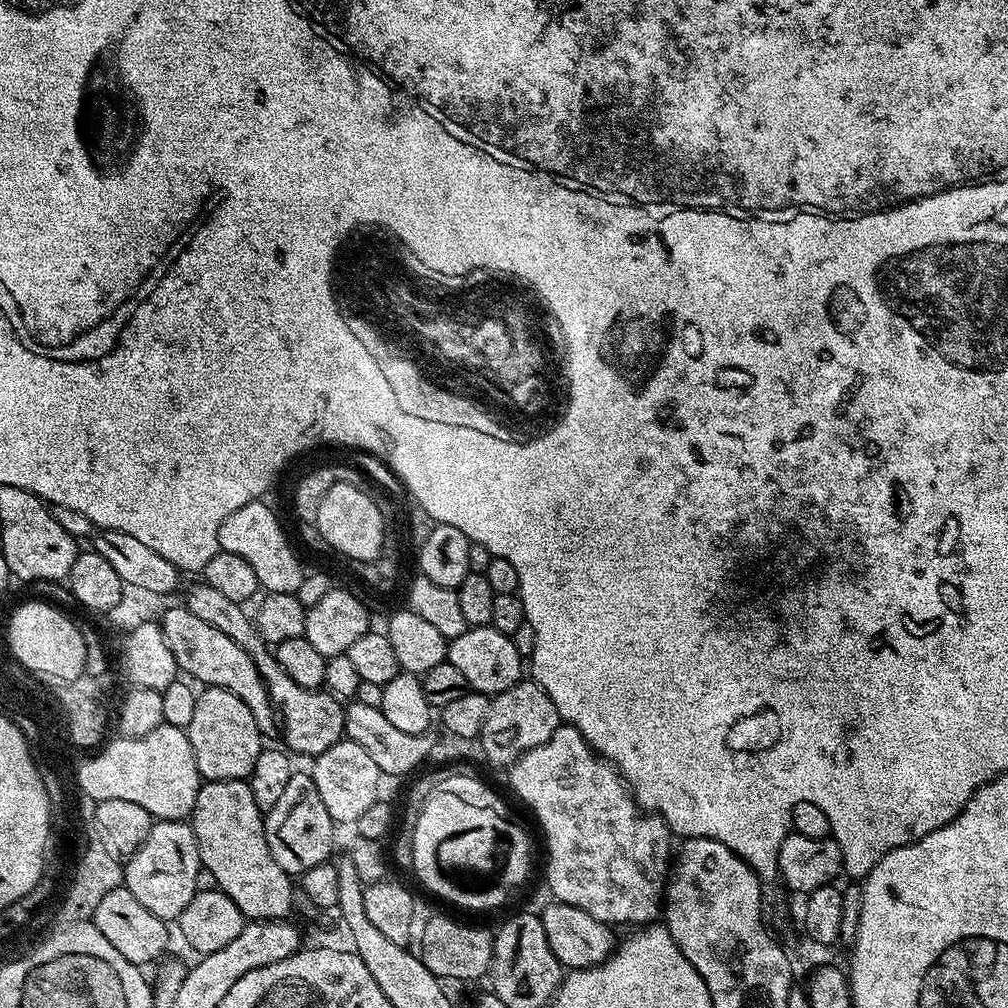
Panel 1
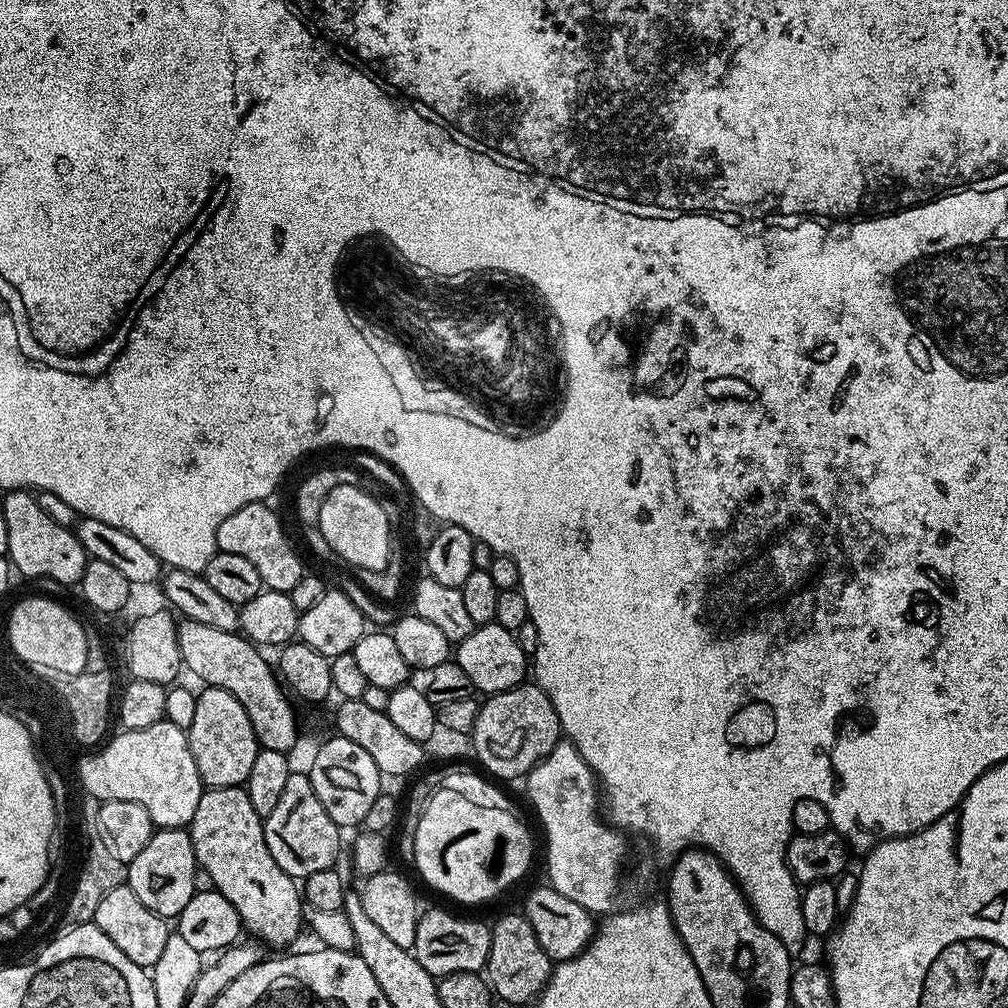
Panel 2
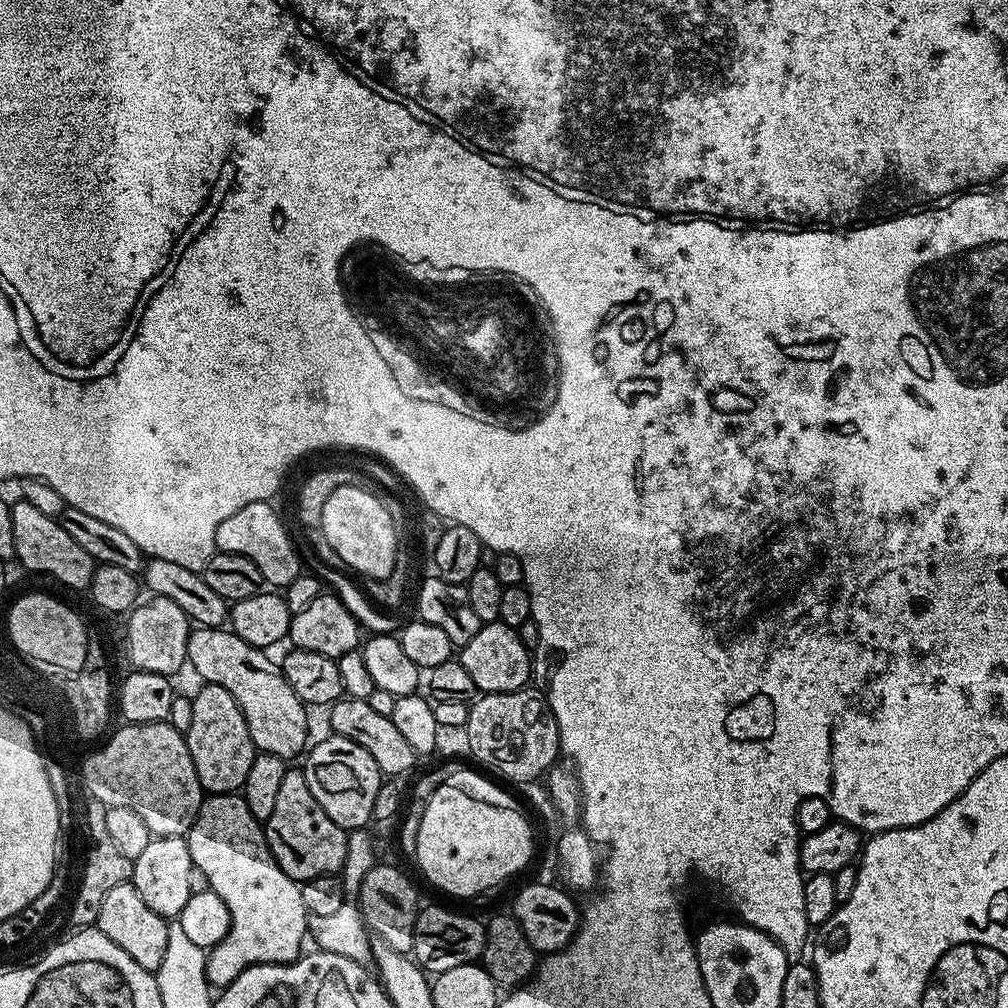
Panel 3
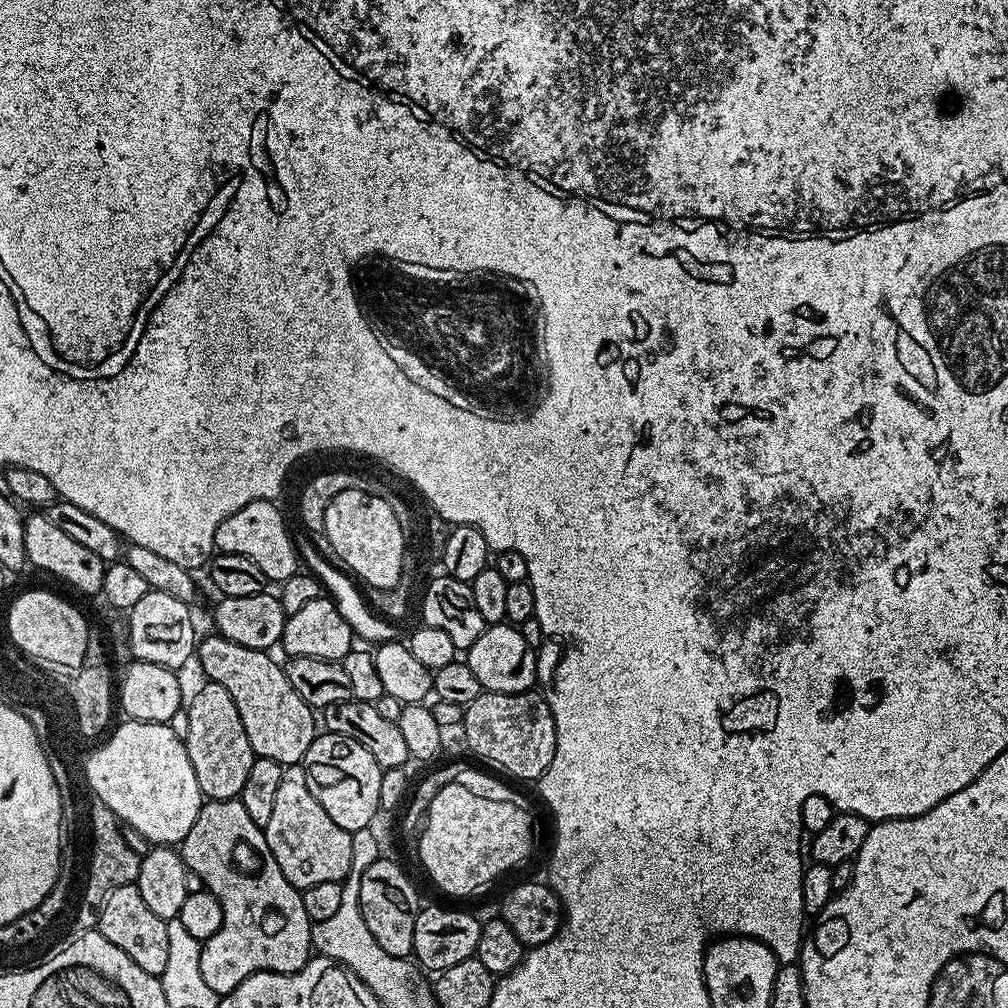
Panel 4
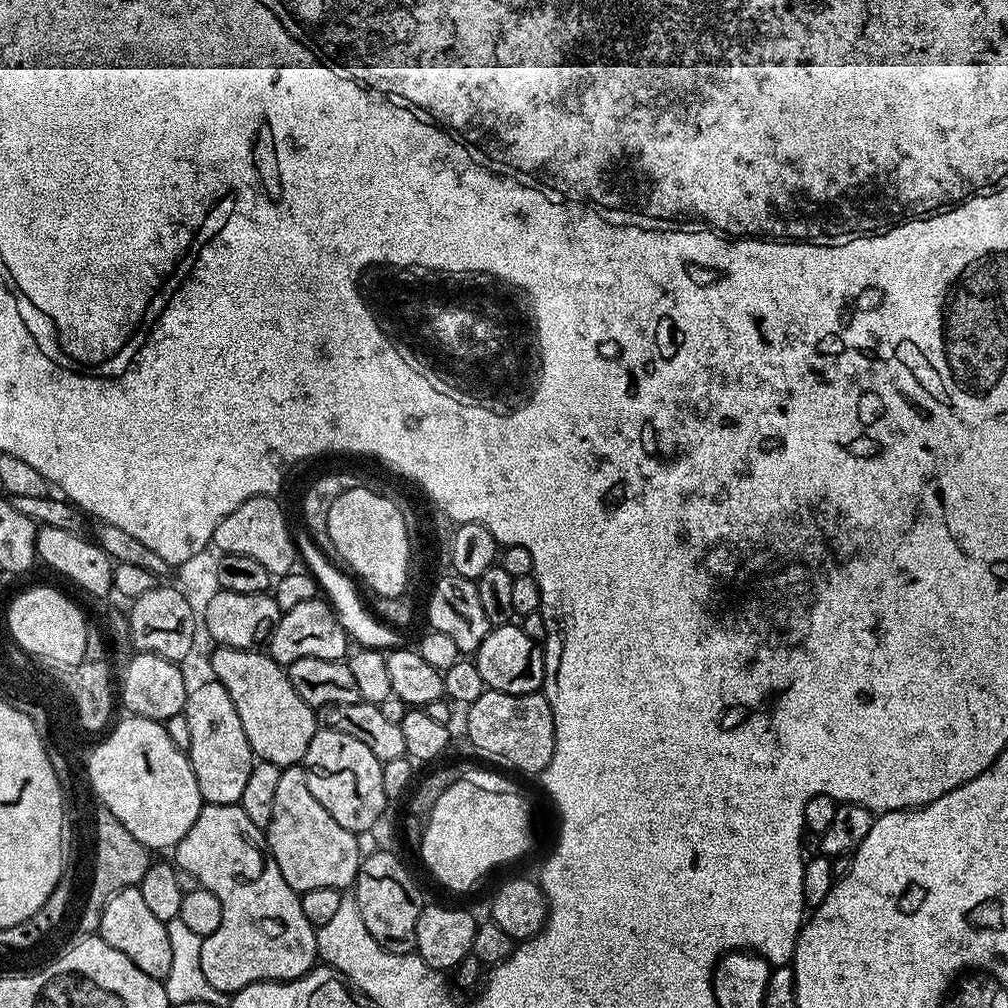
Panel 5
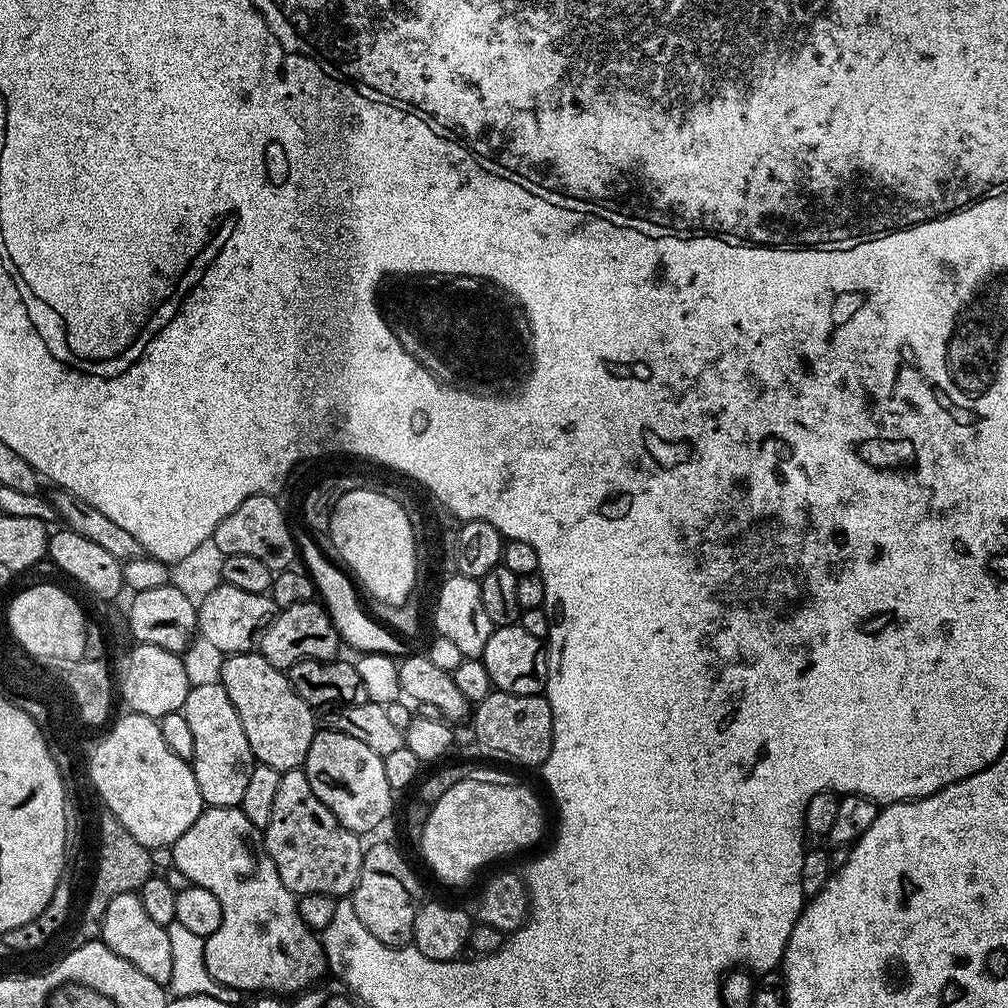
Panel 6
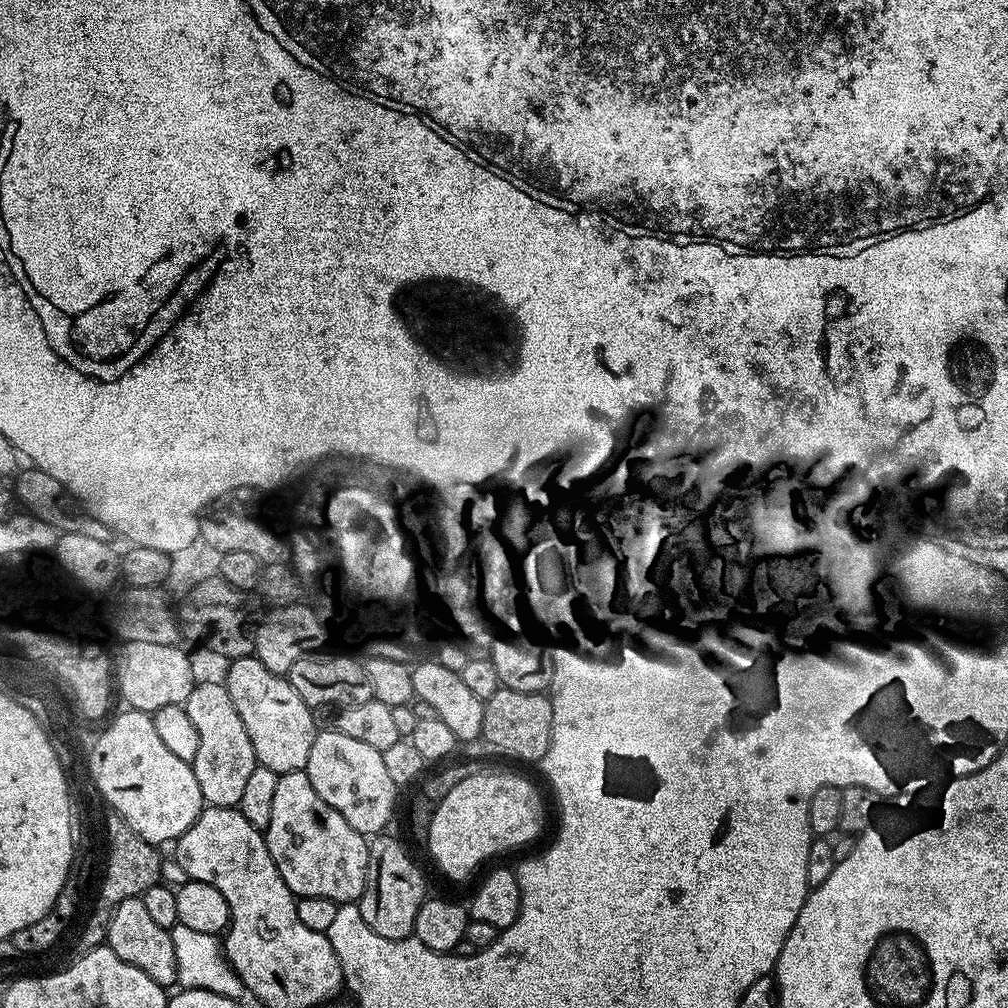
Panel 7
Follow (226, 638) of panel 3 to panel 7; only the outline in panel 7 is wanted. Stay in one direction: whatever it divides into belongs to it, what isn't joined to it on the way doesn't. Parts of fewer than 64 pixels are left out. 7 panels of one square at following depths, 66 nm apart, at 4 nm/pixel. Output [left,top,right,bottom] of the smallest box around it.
[223,654,318,774]

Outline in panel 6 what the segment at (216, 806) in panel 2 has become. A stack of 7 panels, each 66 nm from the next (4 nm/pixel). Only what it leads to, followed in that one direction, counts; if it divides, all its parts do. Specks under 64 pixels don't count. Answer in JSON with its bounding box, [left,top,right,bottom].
[170,807,326,998]

